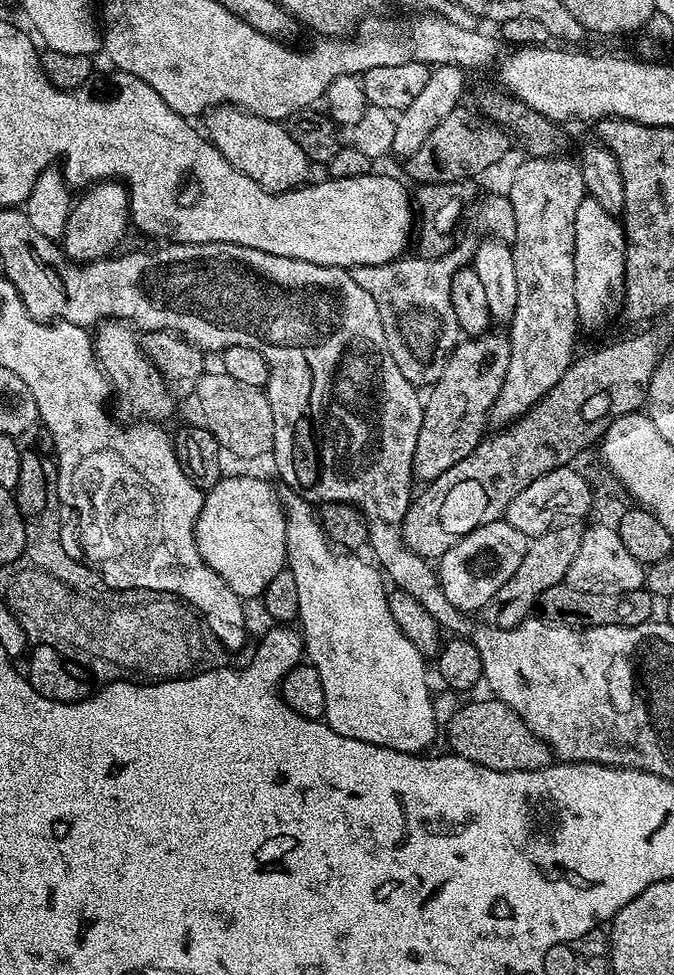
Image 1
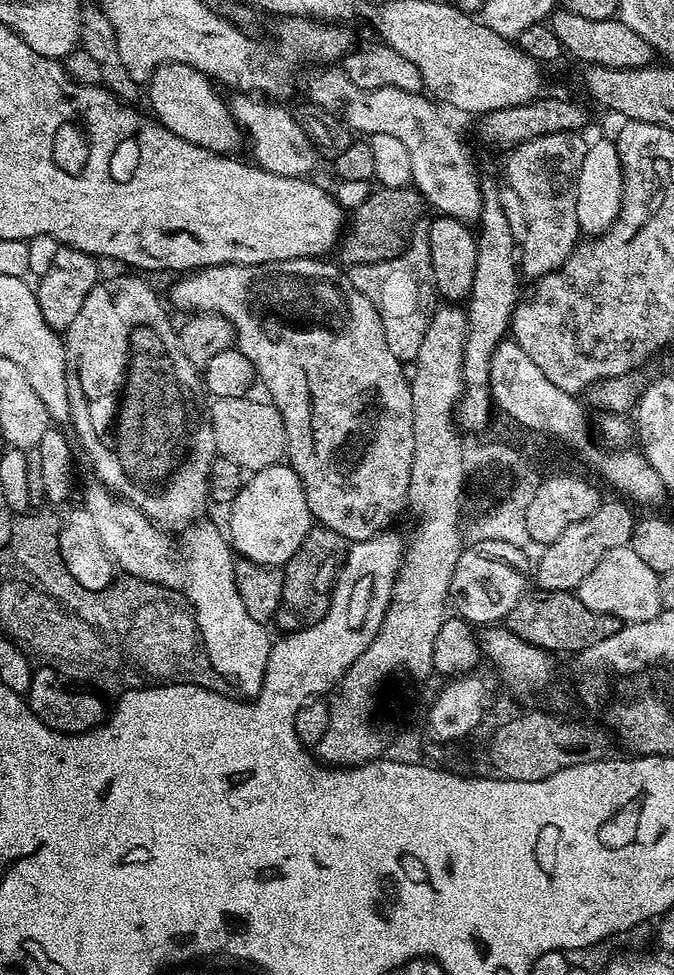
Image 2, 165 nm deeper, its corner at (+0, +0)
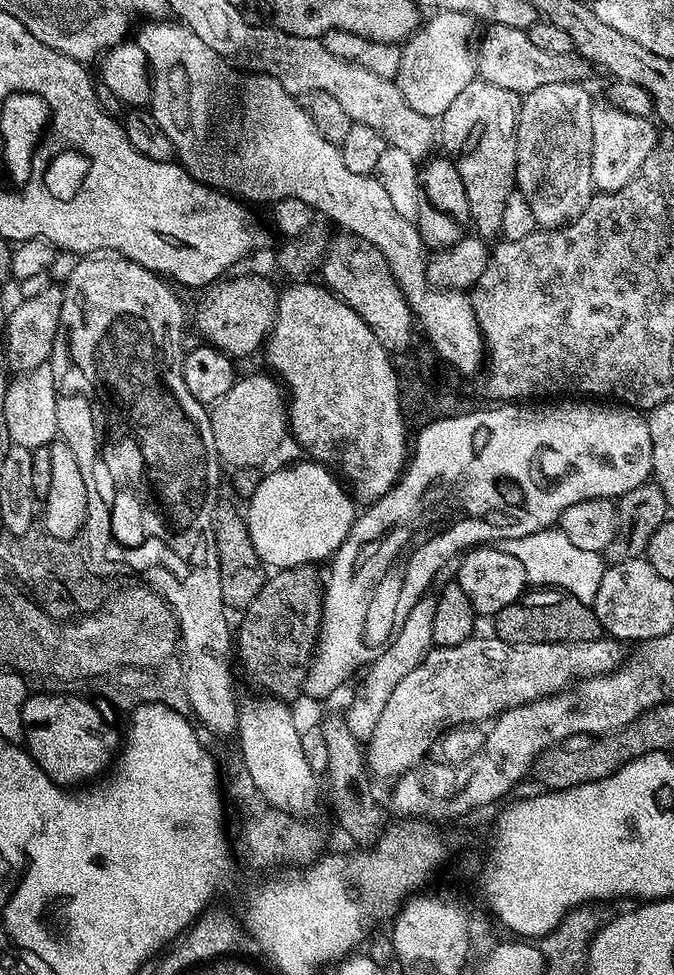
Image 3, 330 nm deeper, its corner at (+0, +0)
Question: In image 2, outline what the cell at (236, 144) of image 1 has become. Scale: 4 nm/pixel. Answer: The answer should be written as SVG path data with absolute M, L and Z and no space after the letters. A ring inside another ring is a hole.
M161 64L148 77L146 87L151 115L178 138L217 154L235 153L240 140L242 144L242 128L232 117L231 107L216 93L217 85L194 66Z

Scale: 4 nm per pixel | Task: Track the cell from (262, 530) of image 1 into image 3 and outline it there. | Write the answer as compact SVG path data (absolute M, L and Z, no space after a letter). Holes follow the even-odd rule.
M307 463L261 475L258 490L246 501L250 542L254 542L260 563L269 569L327 561L346 542L357 518L358 504L349 489L323 464Z

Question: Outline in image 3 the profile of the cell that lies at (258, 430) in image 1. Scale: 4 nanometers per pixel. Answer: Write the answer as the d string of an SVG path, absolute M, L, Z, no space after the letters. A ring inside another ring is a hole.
M241 375L228 393L211 405L210 426L214 430L216 453L225 465L232 464L233 469L264 466L279 450L284 436L286 440L289 435L285 393L281 385L271 375L268 376Z

